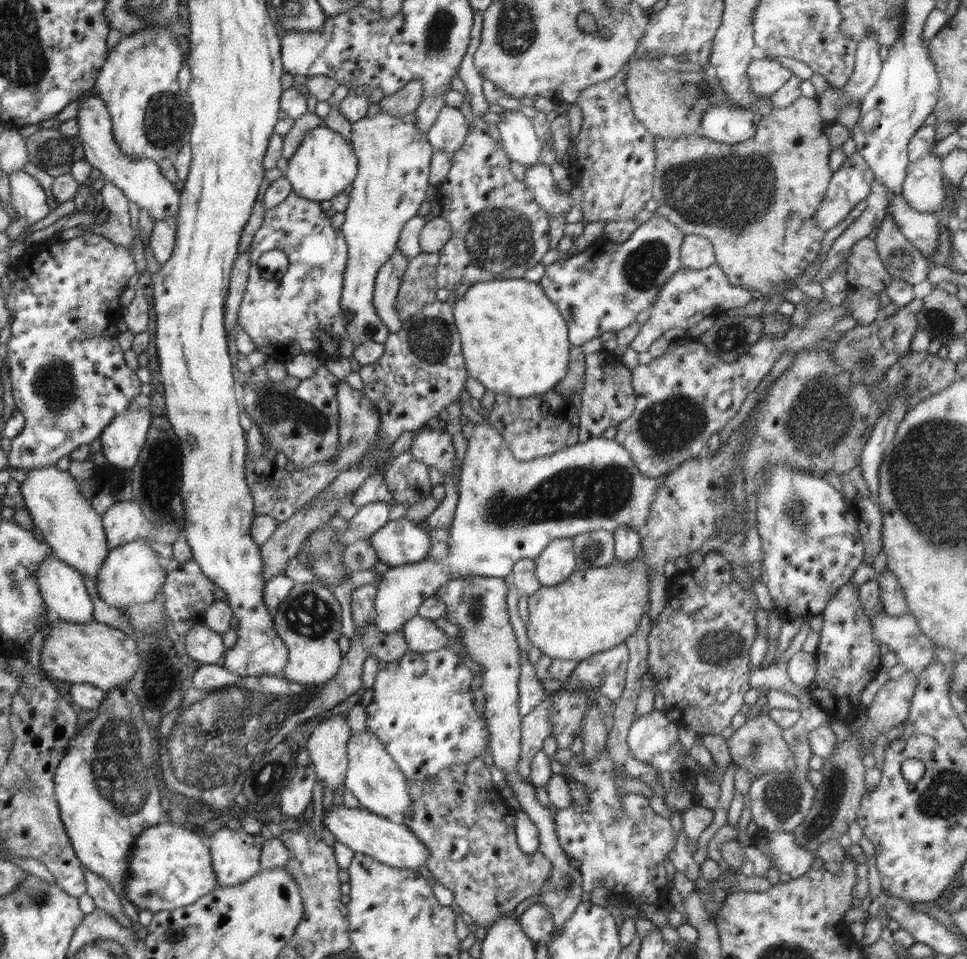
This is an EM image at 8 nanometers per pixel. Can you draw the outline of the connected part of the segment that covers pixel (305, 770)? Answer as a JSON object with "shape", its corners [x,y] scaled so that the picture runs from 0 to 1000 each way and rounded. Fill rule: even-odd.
{"shape":[[[313,780],[310,785],[305,784],[305,806],[298,820],[289,828],[290,845],[292,849],[306,852],[314,848],[316,840],[323,834],[323,824],[327,818],[327,808],[317,785]]]}

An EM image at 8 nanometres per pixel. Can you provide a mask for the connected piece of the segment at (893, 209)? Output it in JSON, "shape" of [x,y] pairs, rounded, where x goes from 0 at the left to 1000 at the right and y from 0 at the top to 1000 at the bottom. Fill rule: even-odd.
{"shape":[[[922,202],[918,209],[919,230],[954,265],[960,268],[970,257],[970,227],[966,222],[943,219],[933,202]]]}

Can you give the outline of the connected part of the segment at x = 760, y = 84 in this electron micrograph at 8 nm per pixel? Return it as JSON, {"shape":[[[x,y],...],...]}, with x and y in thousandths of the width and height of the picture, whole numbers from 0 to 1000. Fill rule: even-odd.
{"shape":[[[797,60],[778,62],[772,71],[777,94],[788,102],[802,98],[819,79],[820,76],[816,71]]]}

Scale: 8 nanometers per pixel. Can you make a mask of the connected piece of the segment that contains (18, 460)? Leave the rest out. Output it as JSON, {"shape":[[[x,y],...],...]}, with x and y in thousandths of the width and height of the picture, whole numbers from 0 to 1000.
{"shape":[[[92,242],[85,246],[73,248],[68,251],[58,252],[58,254],[37,254],[35,258],[27,259],[27,266],[13,277],[18,278],[18,289],[11,294],[9,303],[4,303],[4,315],[9,323],[12,340],[10,340],[10,355],[8,355],[7,377],[9,377],[9,392],[12,399],[12,413],[19,429],[26,436],[25,446],[17,457],[11,458],[10,467],[5,471],[5,483],[3,487],[21,488],[21,490],[30,491],[57,484],[66,477],[71,477],[75,469],[97,461],[105,449],[130,426],[138,423],[139,415],[145,411],[146,396],[142,393],[142,387],[137,386],[130,379],[128,367],[126,367],[122,350],[123,344],[120,339],[126,334],[127,321],[125,320],[125,308],[132,304],[130,299],[132,291],[142,284],[139,268],[129,257],[118,254],[104,244]]]}

